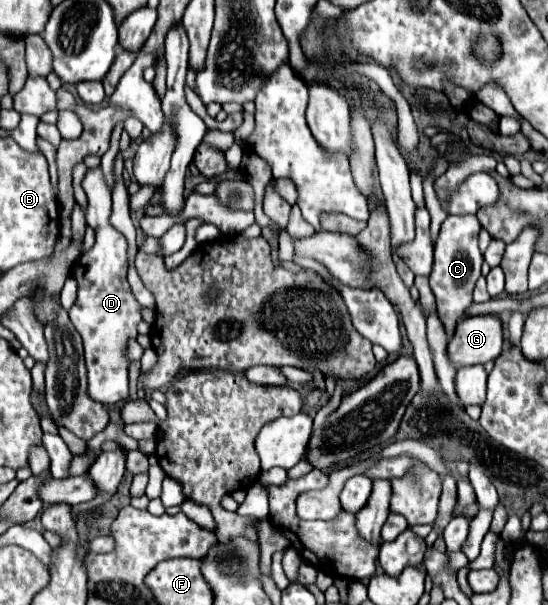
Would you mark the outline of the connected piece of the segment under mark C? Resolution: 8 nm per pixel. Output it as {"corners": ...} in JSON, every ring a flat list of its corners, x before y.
{"corners":[[450,215,440,227,440,235,434,245,434,269,430,275,430,287,436,297,438,317,444,325,448,339,452,339,456,323,466,315,472,305,472,291,480,277,480,267,484,257,478,249,478,231,480,223,476,215]]}

